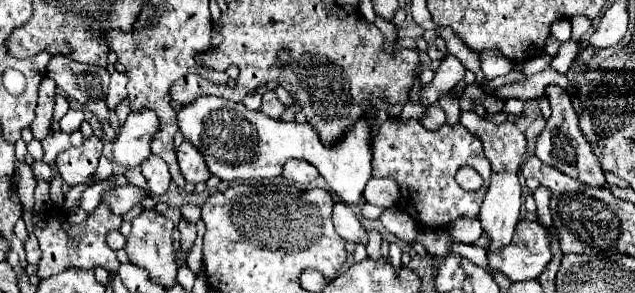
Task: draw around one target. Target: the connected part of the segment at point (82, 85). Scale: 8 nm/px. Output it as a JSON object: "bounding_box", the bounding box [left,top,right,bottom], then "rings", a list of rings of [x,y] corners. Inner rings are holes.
{"bounding_box":[47,60,115,140],"rings":[[[51,60],[47,74],[69,96],[87,106],[101,122],[103,140],[113,140],[115,130],[109,124],[109,108],[105,90],[109,86],[109,72],[99,66],[85,66],[73,60]]]}

